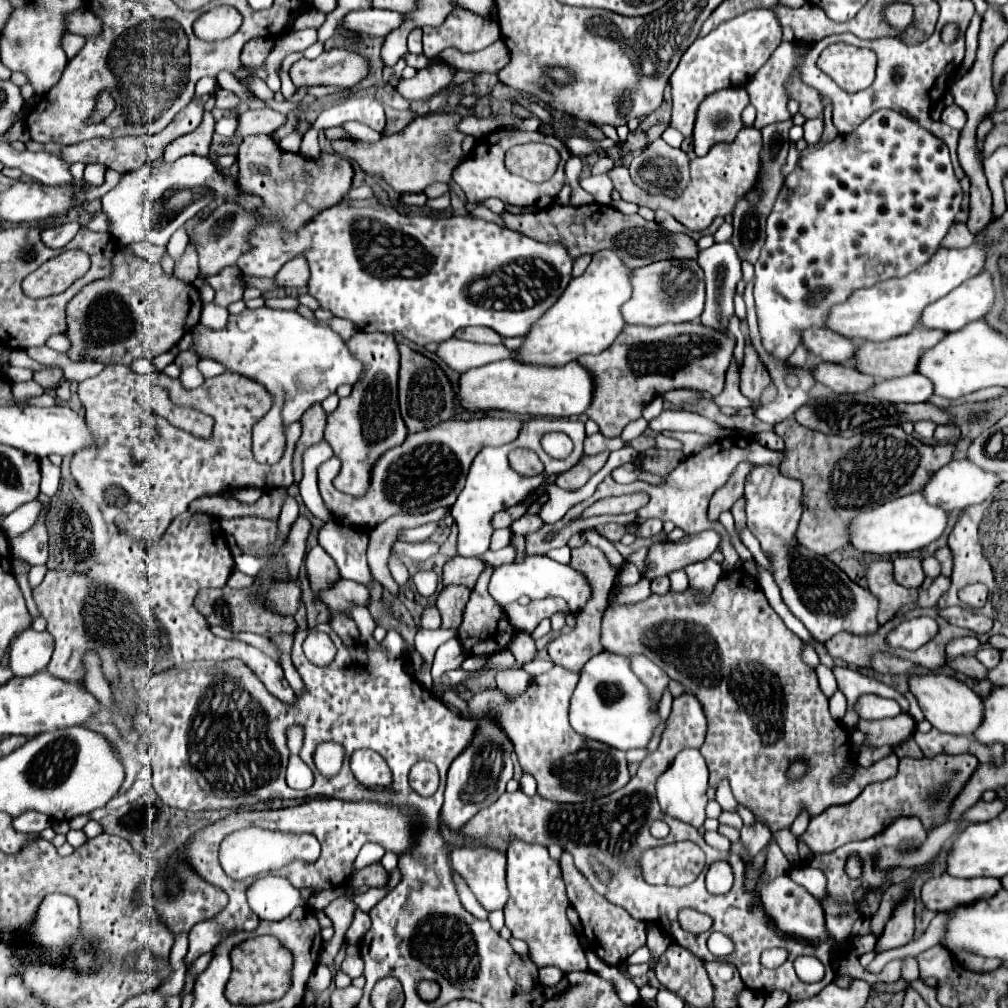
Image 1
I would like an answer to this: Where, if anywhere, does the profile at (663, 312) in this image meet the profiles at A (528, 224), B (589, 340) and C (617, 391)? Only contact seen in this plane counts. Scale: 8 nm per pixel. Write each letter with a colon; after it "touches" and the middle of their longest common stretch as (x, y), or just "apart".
A: touches (664, 259)
B: touches (628, 299)
C: touches (662, 323)

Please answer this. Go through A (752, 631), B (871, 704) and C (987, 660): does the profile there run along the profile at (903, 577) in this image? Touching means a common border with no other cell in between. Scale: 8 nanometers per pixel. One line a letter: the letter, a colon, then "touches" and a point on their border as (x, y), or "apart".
A: apart
B: apart
C: apart

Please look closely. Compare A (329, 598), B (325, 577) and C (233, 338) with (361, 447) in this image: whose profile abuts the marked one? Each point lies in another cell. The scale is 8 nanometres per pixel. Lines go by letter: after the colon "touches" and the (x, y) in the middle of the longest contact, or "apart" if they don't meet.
A: apart
B: apart
C: touches (356, 358)

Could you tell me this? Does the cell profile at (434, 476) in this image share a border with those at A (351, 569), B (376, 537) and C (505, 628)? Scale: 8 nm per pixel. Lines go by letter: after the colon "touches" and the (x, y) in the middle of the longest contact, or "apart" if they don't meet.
A: touches (346, 525)
B: touches (408, 514)
C: apart

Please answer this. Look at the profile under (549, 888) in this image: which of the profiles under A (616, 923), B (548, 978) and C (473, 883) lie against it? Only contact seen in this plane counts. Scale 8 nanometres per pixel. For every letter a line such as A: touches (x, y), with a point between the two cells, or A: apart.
A: touches (564, 884)
B: touches (554, 966)
C: touches (505, 880)

